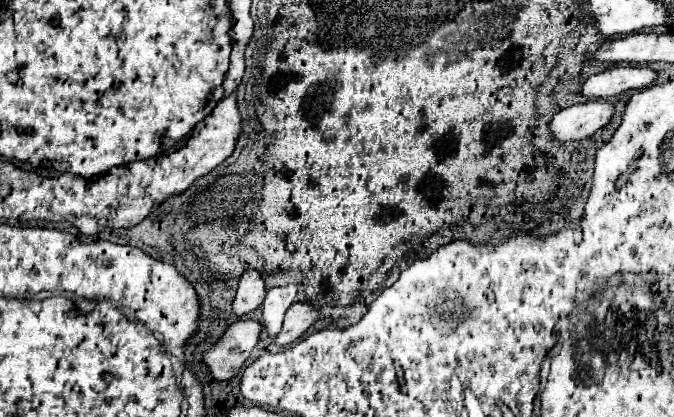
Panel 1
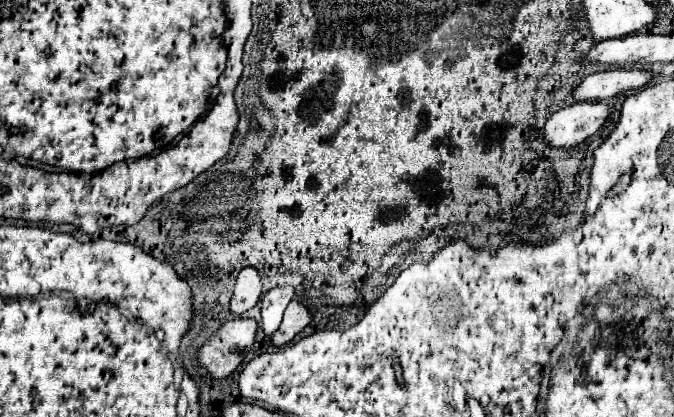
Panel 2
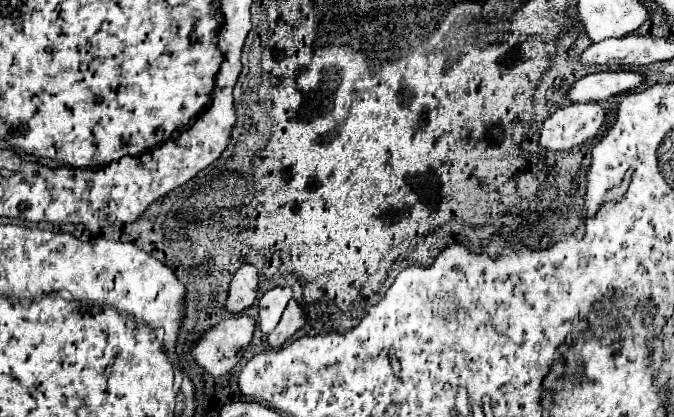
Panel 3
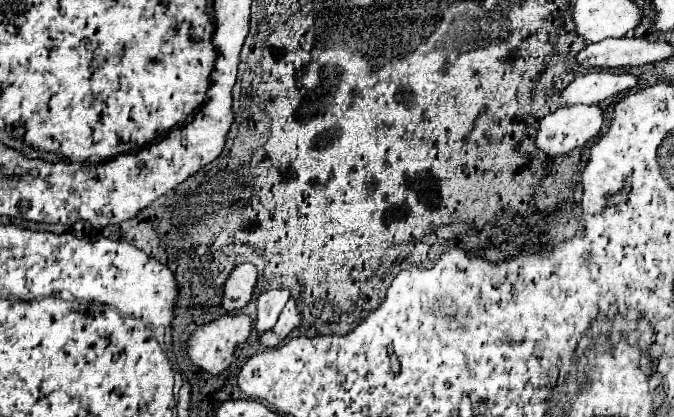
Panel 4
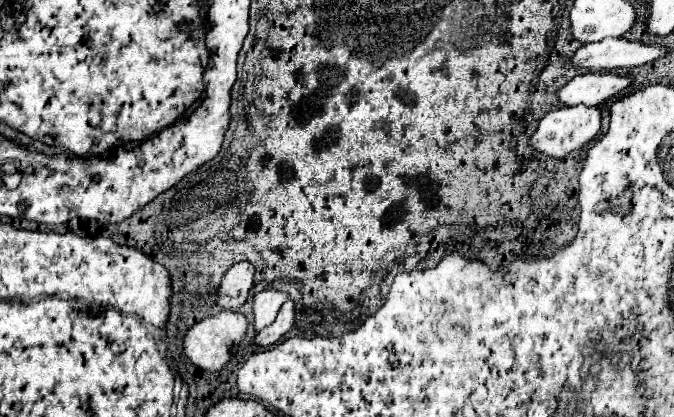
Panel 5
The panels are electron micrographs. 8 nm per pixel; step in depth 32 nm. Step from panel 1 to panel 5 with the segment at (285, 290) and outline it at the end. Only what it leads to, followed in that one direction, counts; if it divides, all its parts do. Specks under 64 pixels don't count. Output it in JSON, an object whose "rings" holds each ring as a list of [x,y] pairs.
{"rings":[[[274,288],[256,292],[254,294],[254,304],[252,304],[252,310],[254,310],[254,328],[260,330],[260,328],[268,326],[270,320],[276,318],[276,312],[286,302],[286,298],[288,298],[286,292],[278,292]]]}

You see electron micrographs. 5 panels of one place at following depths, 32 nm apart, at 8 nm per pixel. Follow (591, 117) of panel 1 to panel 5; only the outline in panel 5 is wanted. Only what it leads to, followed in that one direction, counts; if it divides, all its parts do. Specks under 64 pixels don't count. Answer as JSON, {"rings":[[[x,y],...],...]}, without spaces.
{"rings":[[[584,104],[578,106],[564,106],[558,110],[548,112],[540,122],[536,132],[530,136],[530,146],[540,152],[546,154],[550,158],[564,158],[574,150],[580,150],[584,144],[588,144],[596,134],[600,132],[600,108],[590,108]]]}

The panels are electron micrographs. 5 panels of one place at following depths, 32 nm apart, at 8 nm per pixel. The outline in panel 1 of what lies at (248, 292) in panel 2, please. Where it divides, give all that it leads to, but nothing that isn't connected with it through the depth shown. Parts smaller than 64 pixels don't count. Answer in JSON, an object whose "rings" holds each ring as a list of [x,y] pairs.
{"rings":[[[246,270],[240,276],[236,298],[232,302],[232,310],[236,316],[244,316],[256,308],[262,306],[264,302],[264,282],[256,270]]]}

